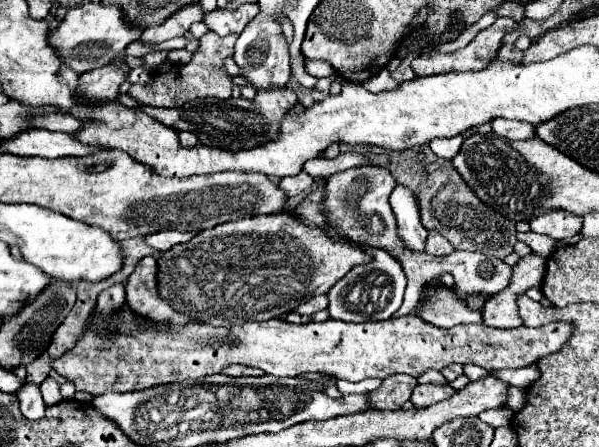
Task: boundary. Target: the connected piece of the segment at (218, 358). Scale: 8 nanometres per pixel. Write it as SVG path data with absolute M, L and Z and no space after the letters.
M129 307L111 319L119 323L117 333L107 339L97 337L87 327L79 337L79 343L53 363L53 369L67 381L75 383L77 391L103 395L107 391L141 391L185 379L197 381L205 375L221 373L233 363L259 367L275 377L321 373L347 381L363 381L367 377L387 379L395 373L419 377L427 369L439 371L451 363L473 363L487 371L507 367L517 369L559 351L573 331L573 327L563 321L535 329L525 325L515 329L493 329L483 323L439 329L423 323L417 315L375 323L345 323L329 319L325 323L311 321L307 325L291 325L283 319L271 319L263 323L247 323L245 327L211 327L195 323L167 329L147 323L147 319L137 319Z

